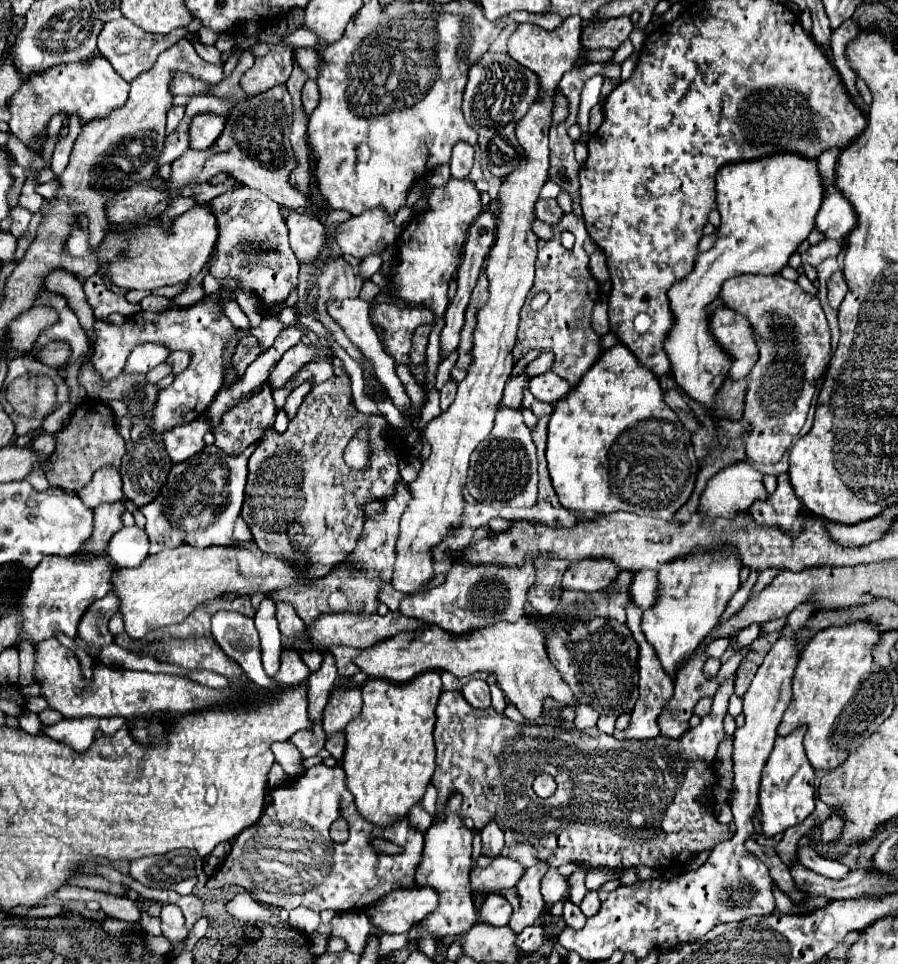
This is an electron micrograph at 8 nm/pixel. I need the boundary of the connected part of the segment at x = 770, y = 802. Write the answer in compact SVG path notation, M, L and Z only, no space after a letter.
M796 727L790 735L778 735L774 751L770 753L760 783L760 813L762 813L762 833L766 837L784 833L788 827L802 823L816 803L816 771L810 765L804 751L804 735L808 727Z

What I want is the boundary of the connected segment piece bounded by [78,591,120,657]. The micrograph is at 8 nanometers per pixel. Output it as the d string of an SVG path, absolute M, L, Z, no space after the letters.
M112 591L104 599L94 601L86 609L86 613L78 625L78 637L90 645L88 653L92 657L96 657L102 647L106 647L114 641L110 631L108 631L108 621L118 609L120 609L120 599Z

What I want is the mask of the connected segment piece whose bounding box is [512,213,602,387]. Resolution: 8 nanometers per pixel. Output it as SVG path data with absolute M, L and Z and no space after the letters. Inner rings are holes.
M572 213L564 215L560 223L552 225L554 237L550 241L538 241L538 259L536 259L536 281L530 289L530 295L520 311L518 337L514 345L514 363L524 359L530 351L538 353L554 353L554 365L550 371L566 379L572 387L582 379L582 375L592 367L592 363L602 353L602 335L592 329L592 309L600 297L600 283L592 275L590 255L584 251L584 239L588 237L584 229L584 221L576 219ZM568 229L574 233L576 243L568 251L560 243L560 233ZM546 291L550 295L548 305L542 311L530 309L530 299L538 293Z

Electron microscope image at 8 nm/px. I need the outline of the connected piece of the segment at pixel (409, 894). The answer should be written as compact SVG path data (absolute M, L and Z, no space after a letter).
M420 887L412 891L392 891L388 899L380 899L366 909L372 923L382 933L406 933L430 915L440 903L440 893L434 887Z

